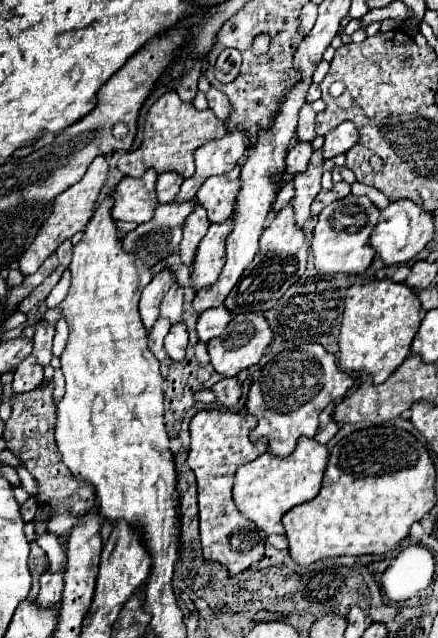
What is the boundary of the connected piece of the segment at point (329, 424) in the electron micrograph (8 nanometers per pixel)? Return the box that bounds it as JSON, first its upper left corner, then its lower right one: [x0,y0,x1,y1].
[315,404,339,444]

